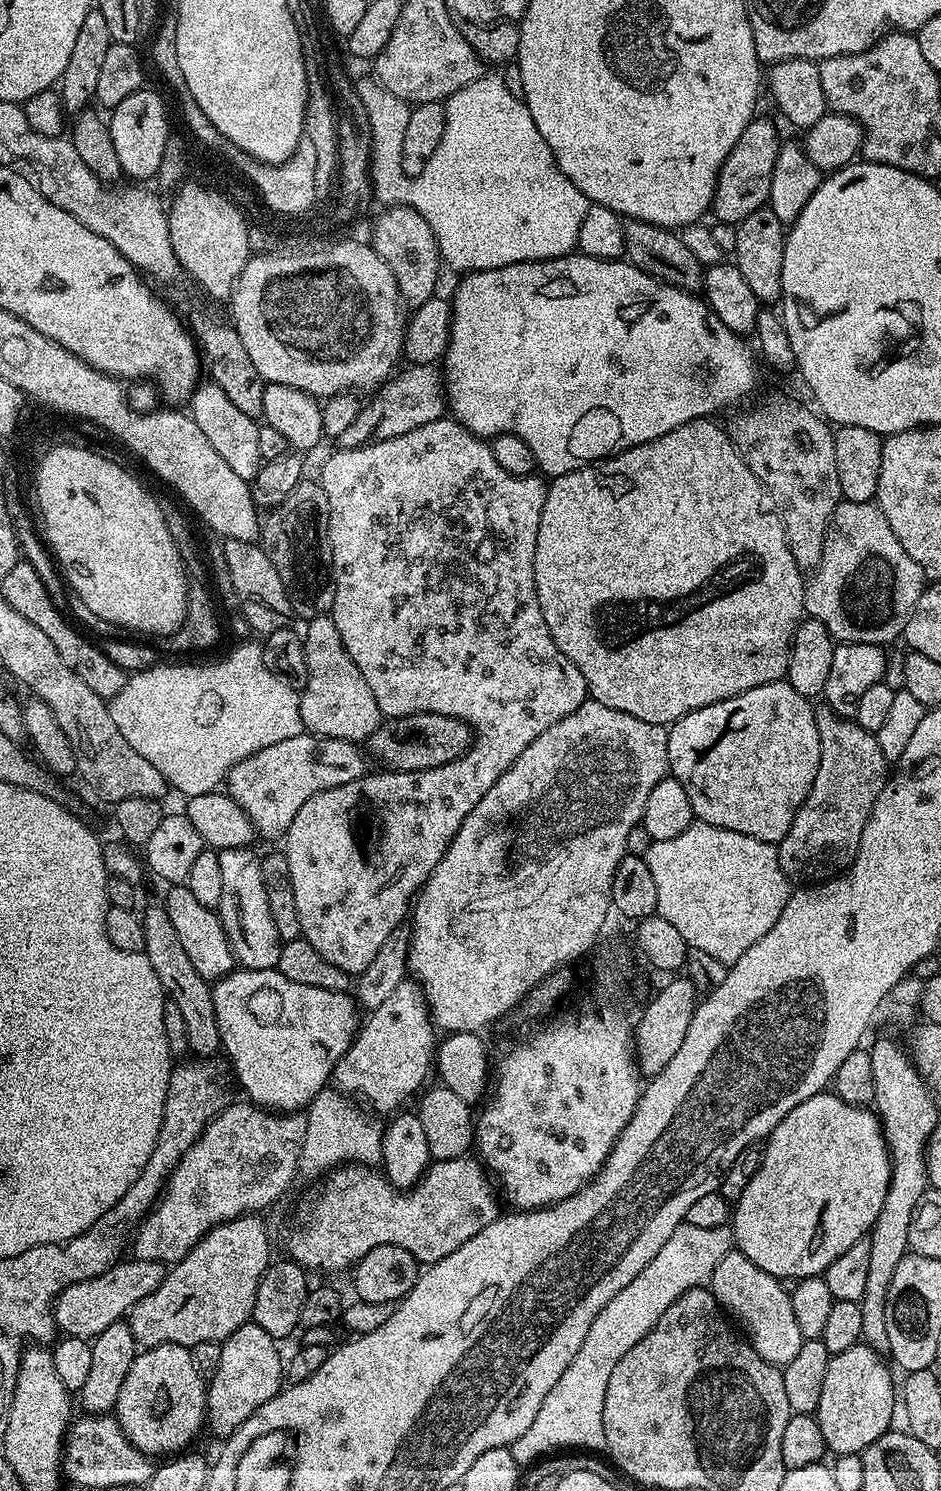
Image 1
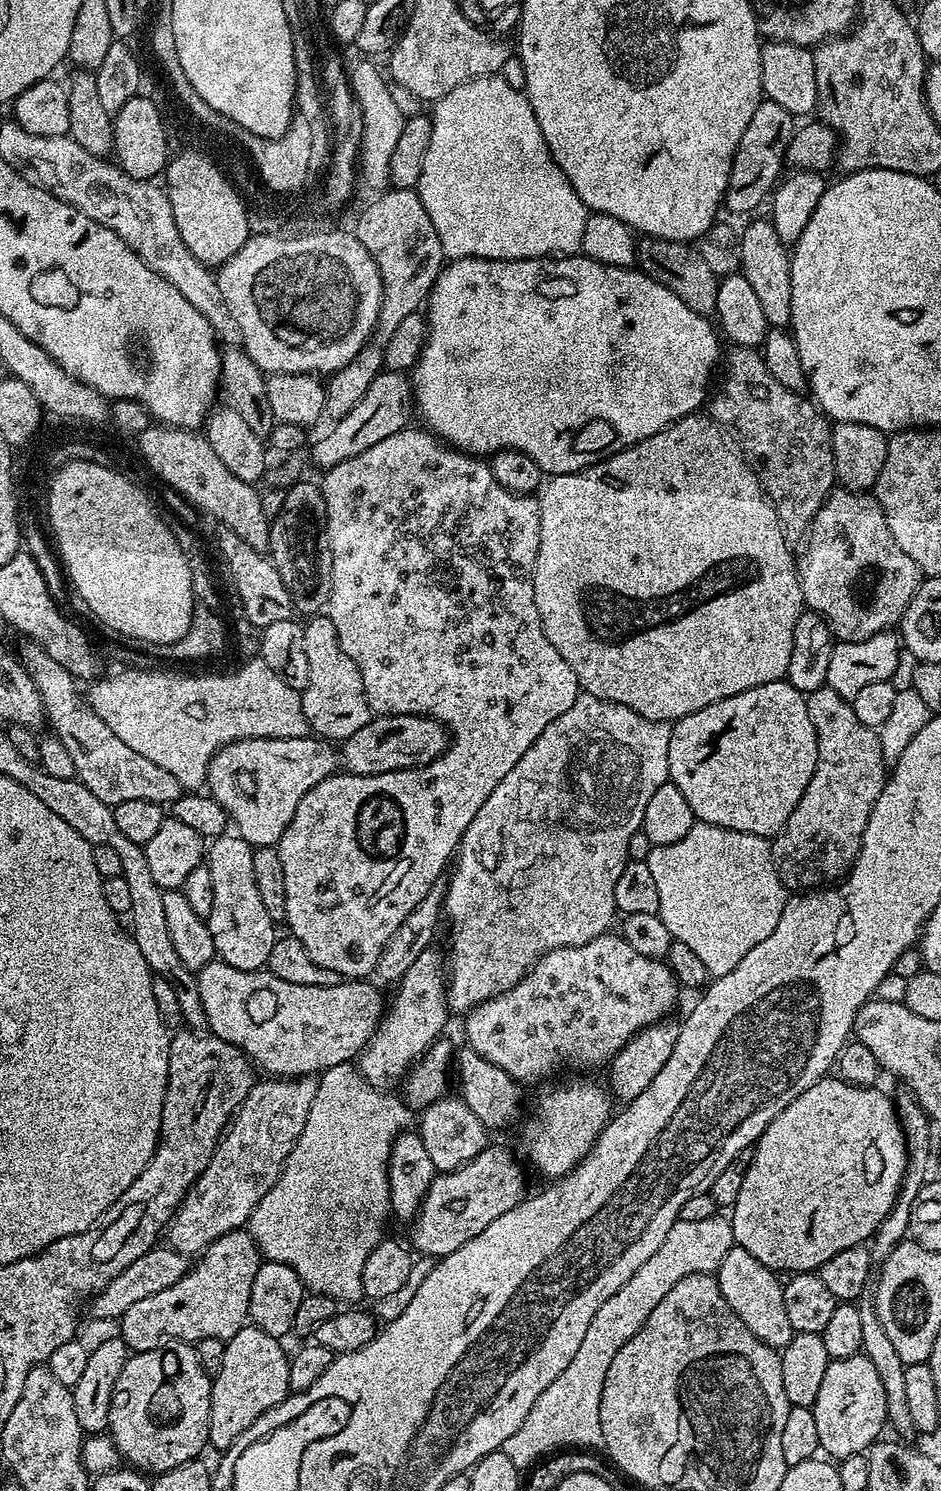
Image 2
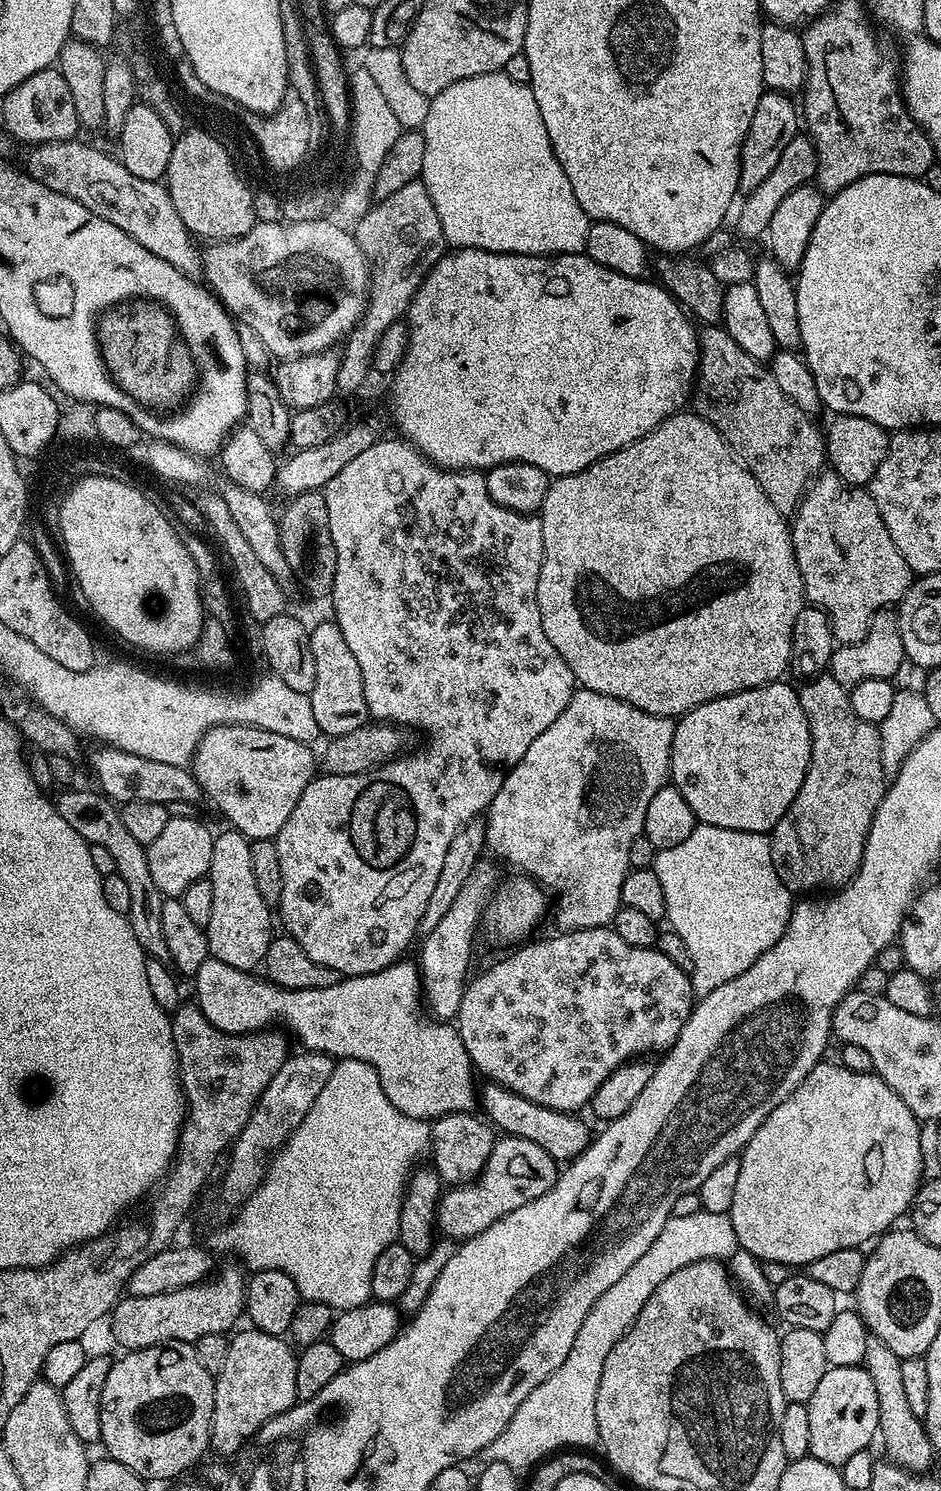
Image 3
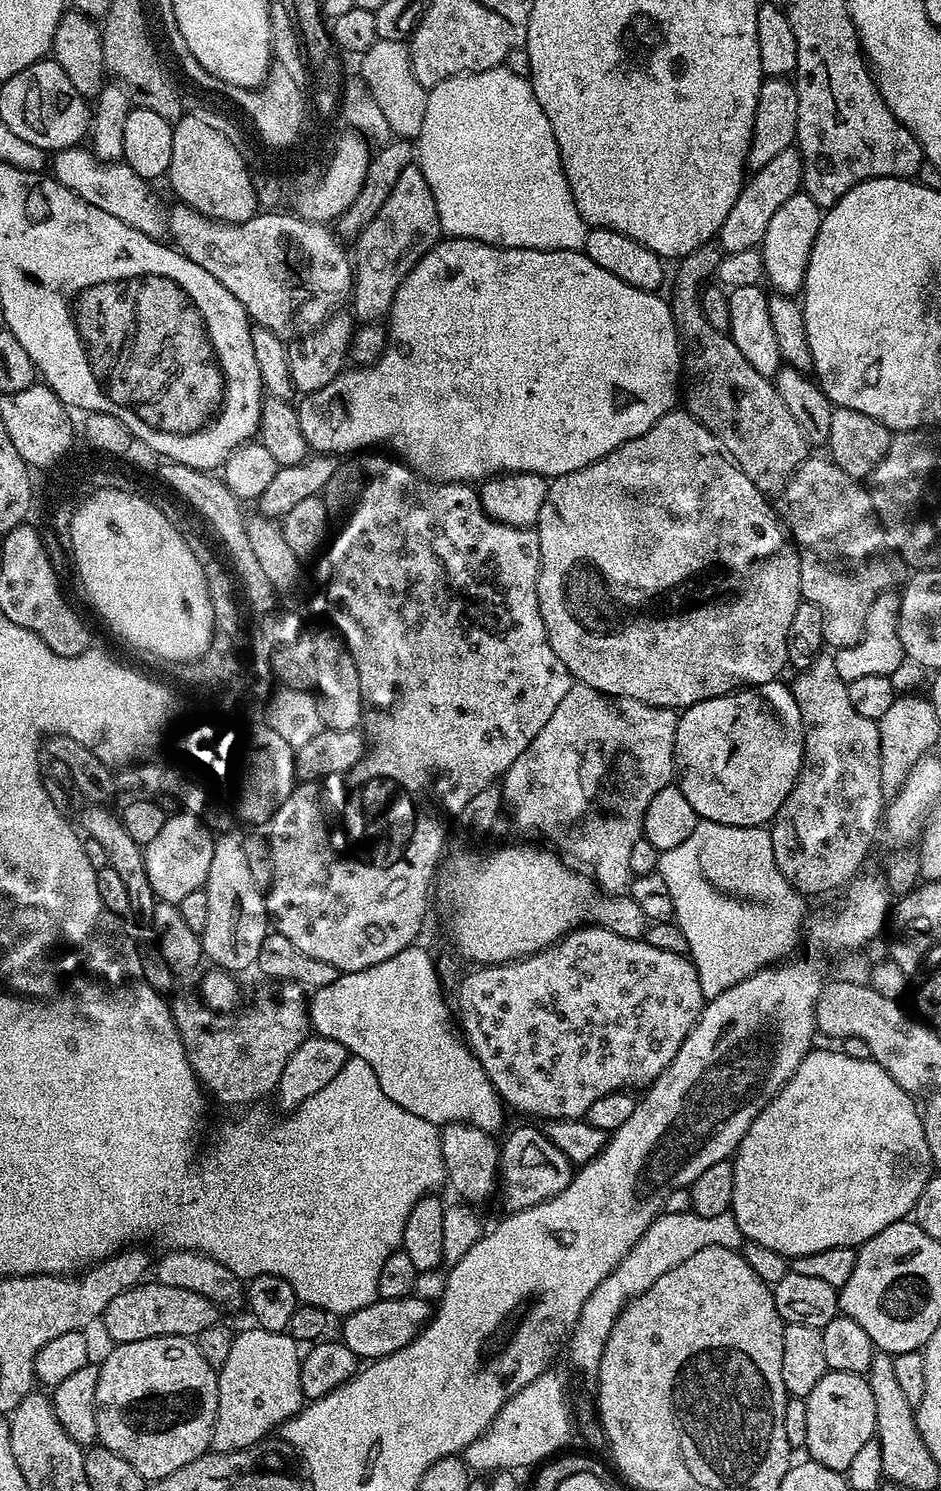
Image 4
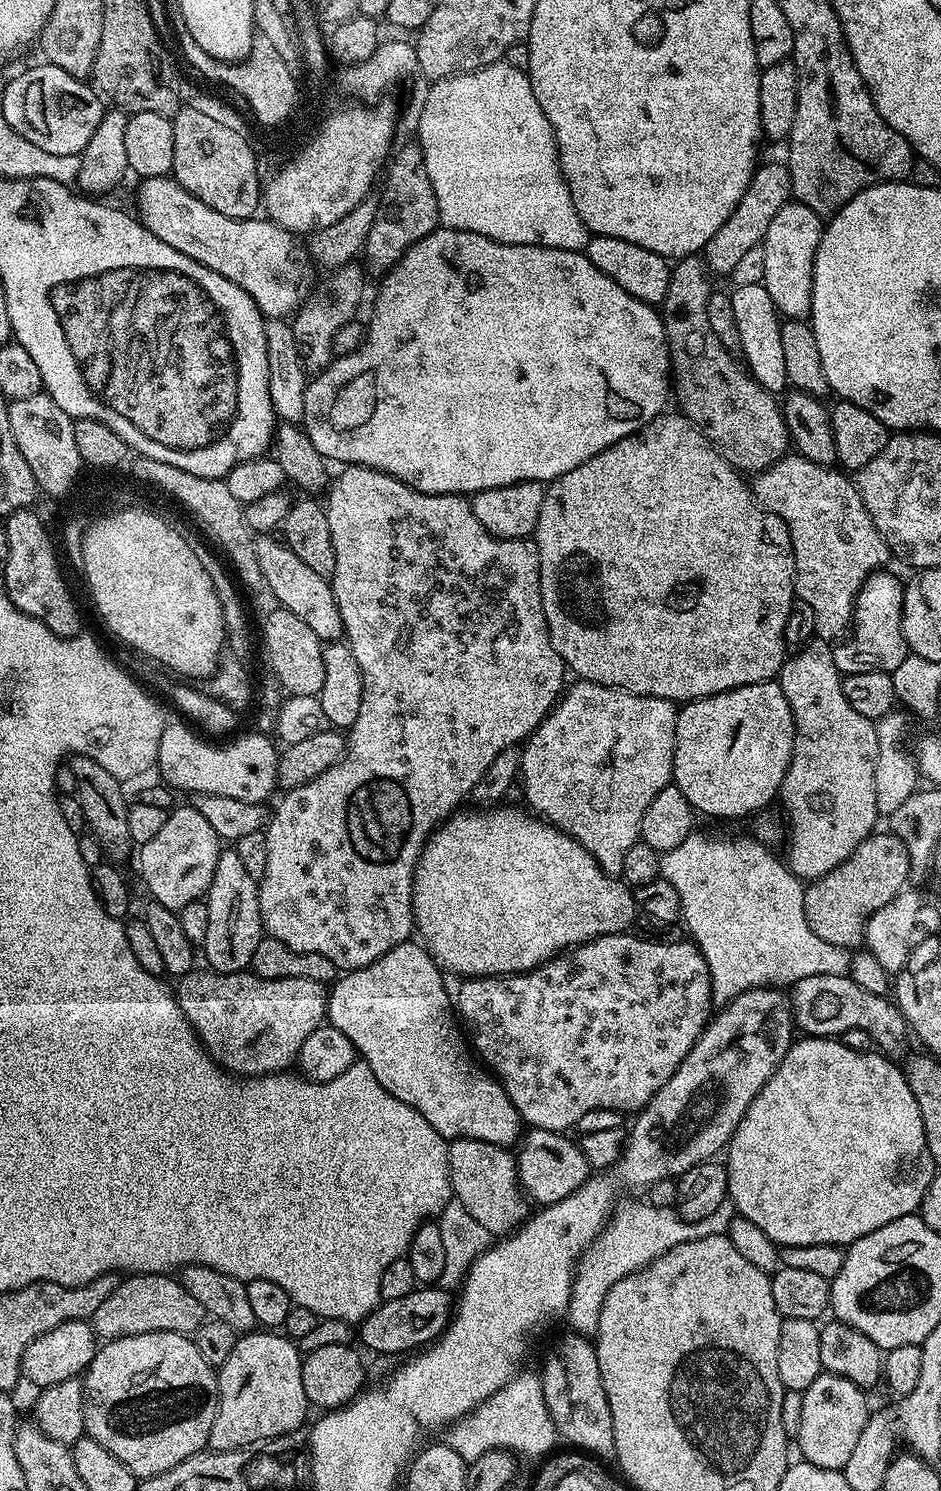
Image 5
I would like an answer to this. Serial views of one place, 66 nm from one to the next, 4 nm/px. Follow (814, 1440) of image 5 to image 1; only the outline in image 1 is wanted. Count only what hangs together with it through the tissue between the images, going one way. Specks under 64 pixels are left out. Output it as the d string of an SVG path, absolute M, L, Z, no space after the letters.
M863 1342L850 1346L850 1350L837 1352L829 1359L826 1378L822 1381L822 1394L814 1413L818 1426L822 1426L822 1438L826 1438L829 1453L836 1456L862 1454L882 1433L893 1427L892 1415L898 1412L898 1384L892 1381L891 1371L889 1361Z

